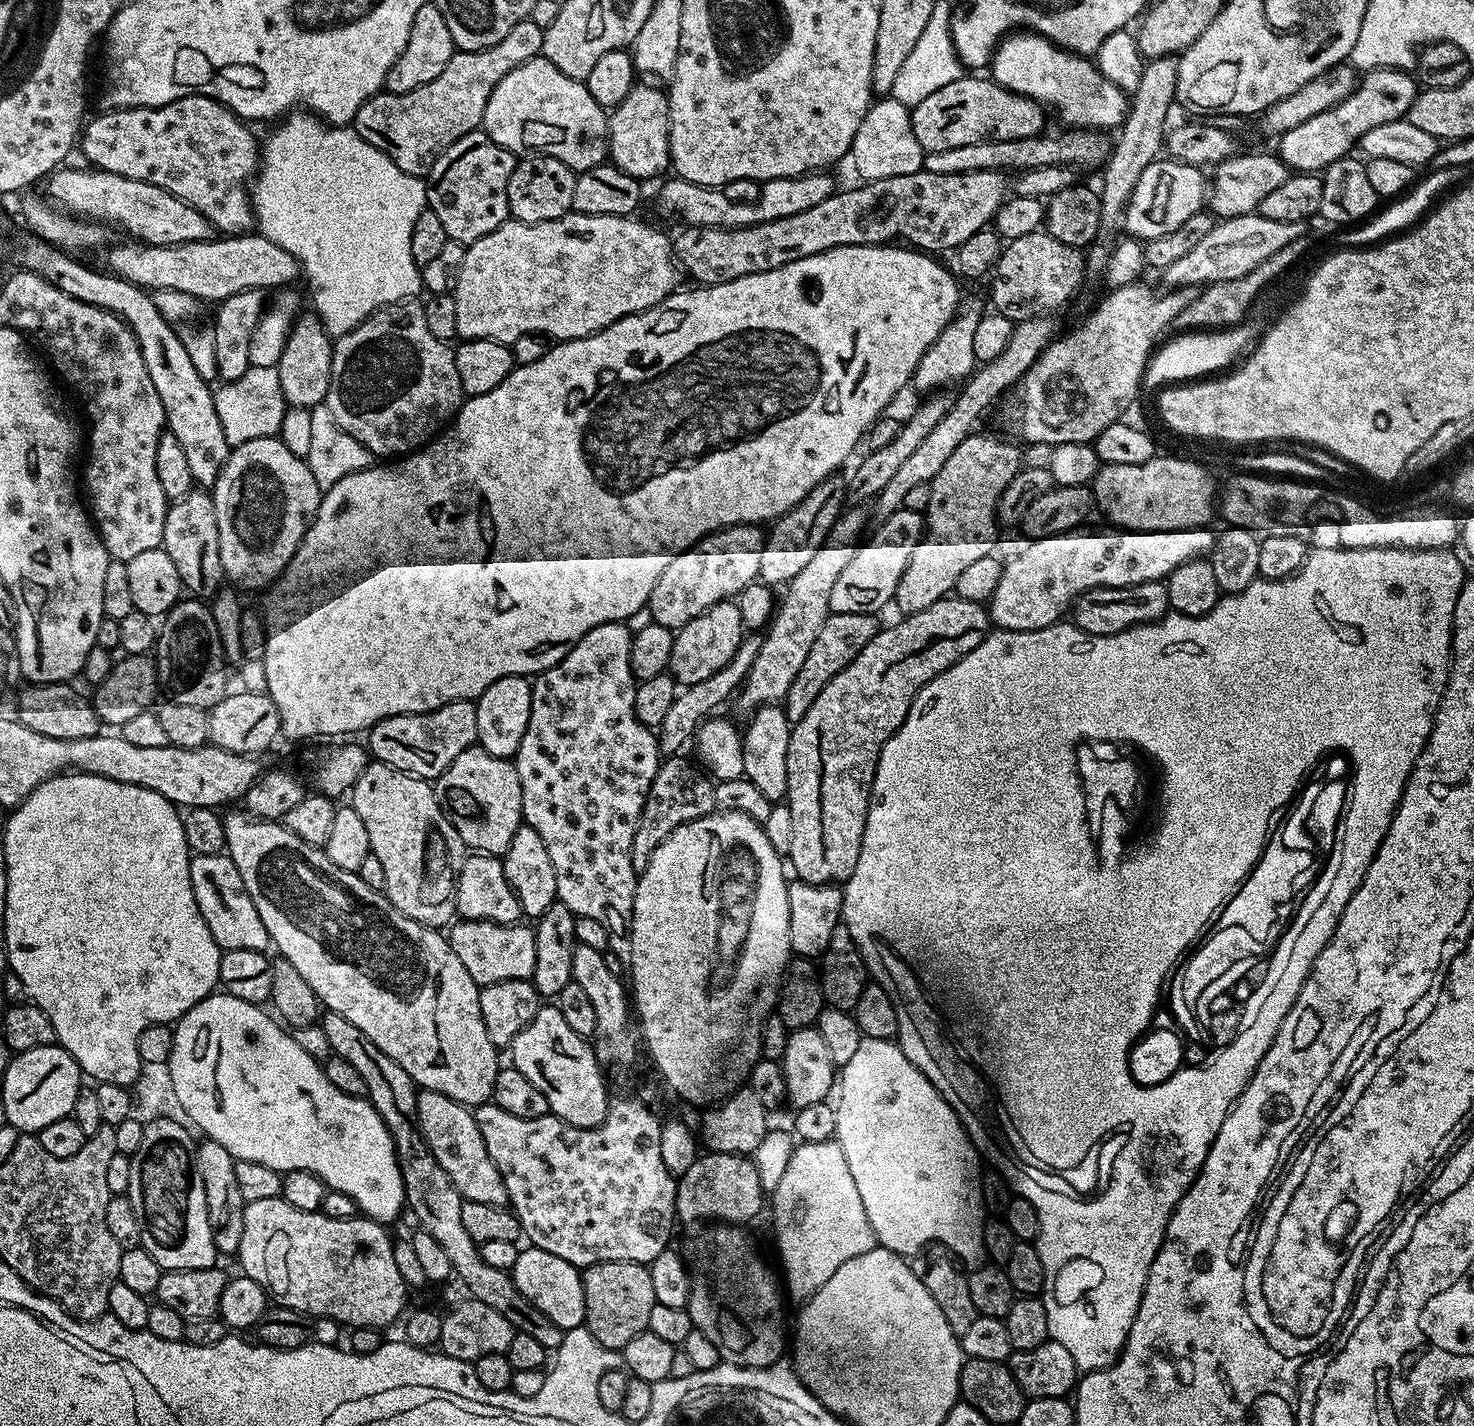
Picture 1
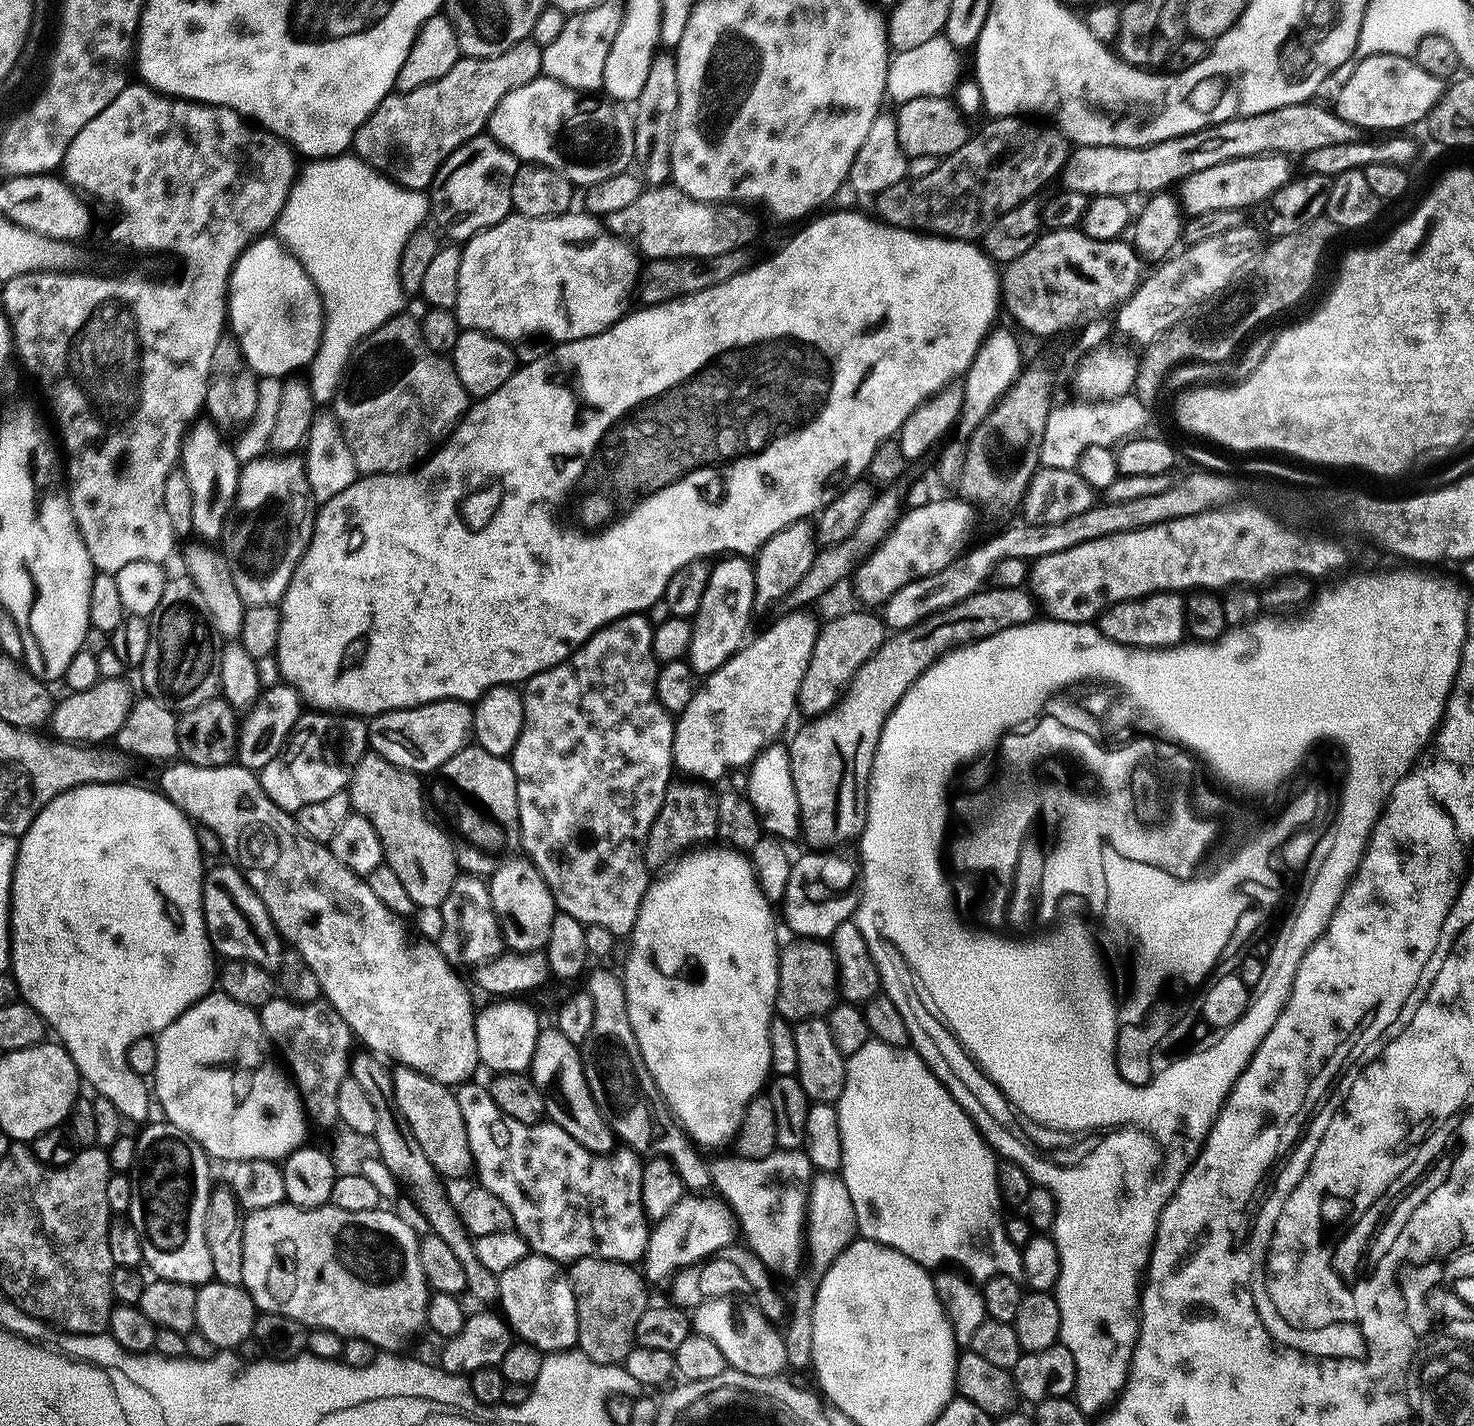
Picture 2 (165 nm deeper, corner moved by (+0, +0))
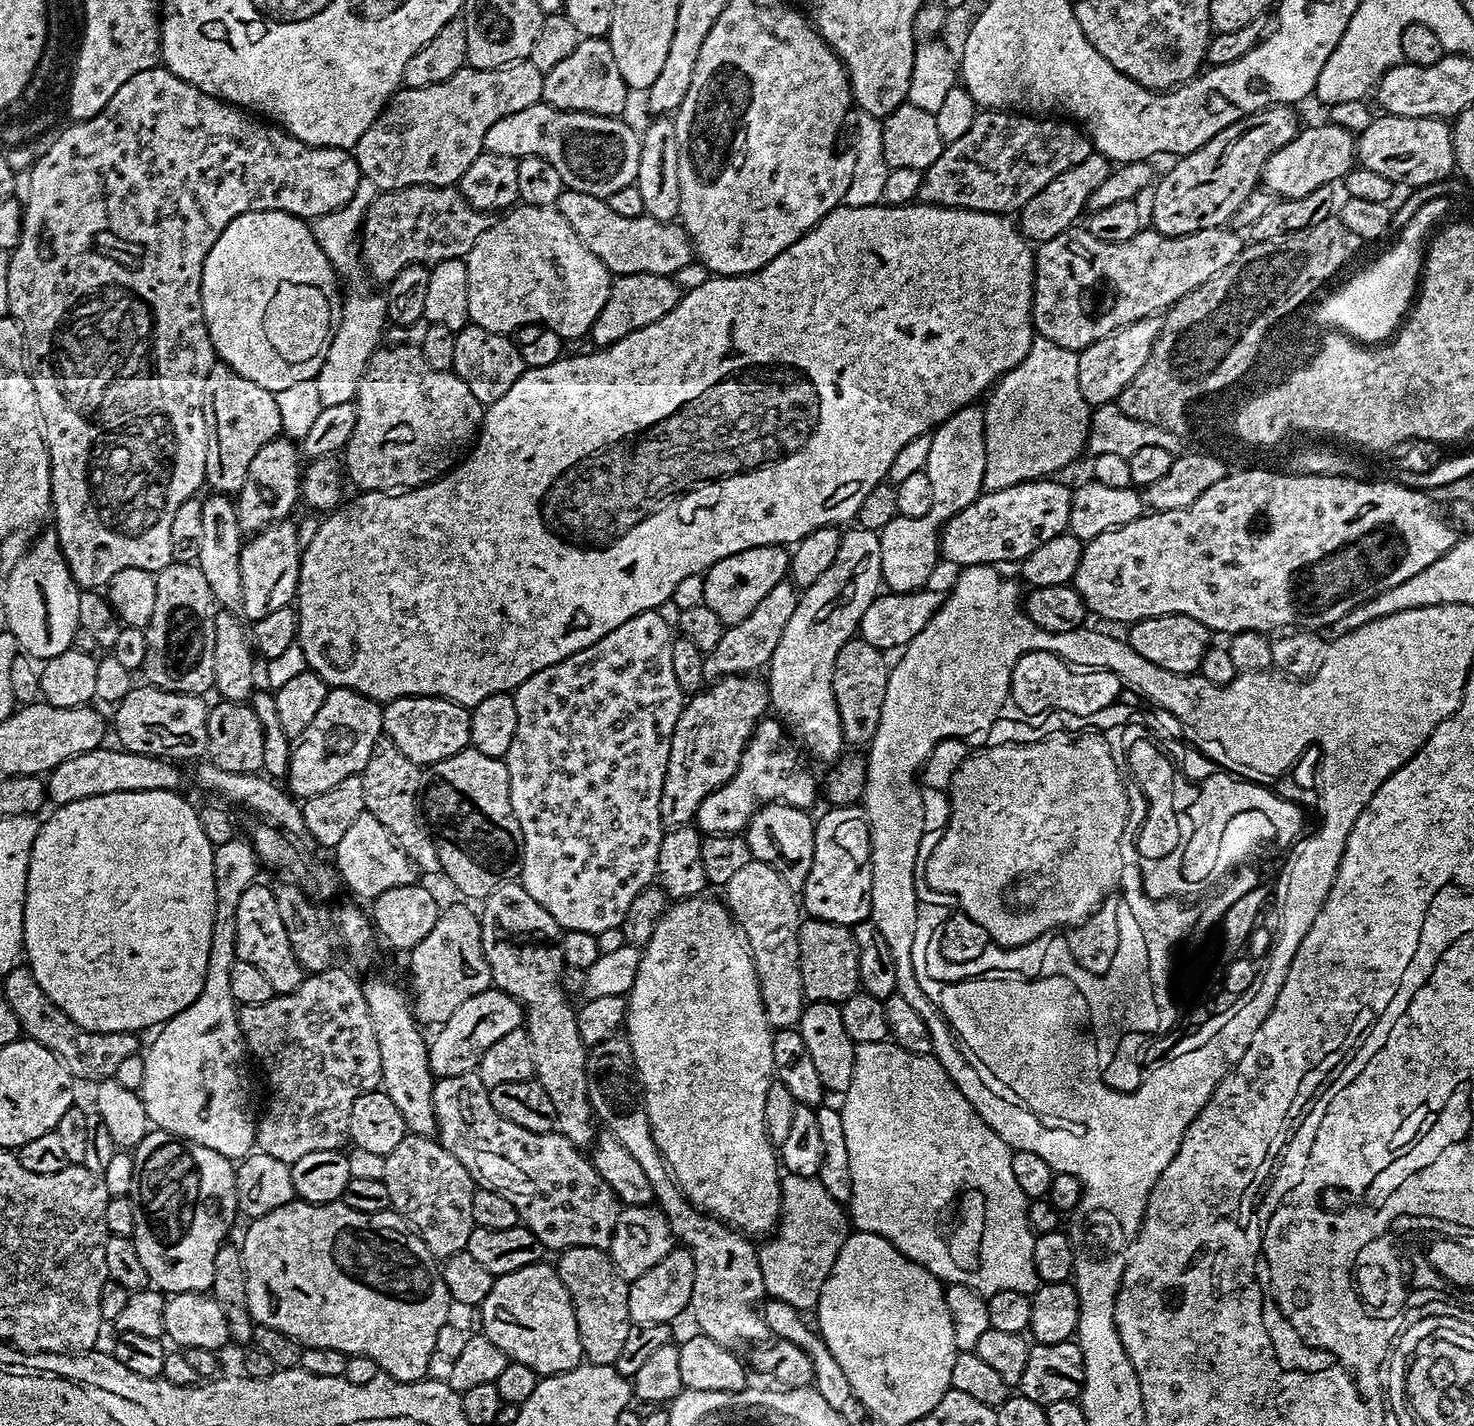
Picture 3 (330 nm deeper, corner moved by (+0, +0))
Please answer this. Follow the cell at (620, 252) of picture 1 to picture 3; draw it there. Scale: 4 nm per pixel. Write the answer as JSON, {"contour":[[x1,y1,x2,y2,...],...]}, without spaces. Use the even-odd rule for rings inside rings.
{"contour":[[520,204,505,211,474,242,466,257,468,265,468,319,491,332,515,333,523,324,544,324,565,342,579,336,587,337,594,326,594,318,602,314,610,286,614,279,608,267,574,234,574,226,562,218,556,207,539,208]]}

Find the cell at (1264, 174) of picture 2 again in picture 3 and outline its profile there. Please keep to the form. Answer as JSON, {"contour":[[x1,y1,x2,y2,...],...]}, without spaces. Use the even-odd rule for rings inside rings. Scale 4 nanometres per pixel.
{"contour":[[1320,124,1317,128,1305,127,1296,133,1289,144,1282,146,1264,167,1262,184,1273,197,1289,200,1302,198,1319,188,1327,188,1343,181,1345,174,1354,167,1356,142,1353,133,1336,124]]}

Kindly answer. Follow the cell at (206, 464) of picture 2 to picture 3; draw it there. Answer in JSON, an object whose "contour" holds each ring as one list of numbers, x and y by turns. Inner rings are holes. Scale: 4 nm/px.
{"contour":[[212,494,210,496,209,500,205,499,202,503,202,542,198,550,198,566,202,574,206,574,206,582,210,582,210,590,214,594,217,605,223,611,243,617,240,519,231,495]]}

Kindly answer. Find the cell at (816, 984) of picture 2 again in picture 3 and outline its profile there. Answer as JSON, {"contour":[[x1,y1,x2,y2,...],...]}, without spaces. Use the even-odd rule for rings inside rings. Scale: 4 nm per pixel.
{"contour":[[805,919,798,934,798,958,805,1001,841,1005,846,998,861,991,858,954,849,925]]}

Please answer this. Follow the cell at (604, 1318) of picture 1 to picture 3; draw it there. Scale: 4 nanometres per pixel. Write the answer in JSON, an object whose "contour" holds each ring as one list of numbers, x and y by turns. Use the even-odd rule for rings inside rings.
{"contour":[[574,1246,563,1249,554,1260,554,1267,562,1286,572,1299,574,1318,578,1322,578,1338,582,1342,583,1359,590,1364,615,1365,618,1354,630,1335,629,1281,614,1266,612,1257,603,1248]]}

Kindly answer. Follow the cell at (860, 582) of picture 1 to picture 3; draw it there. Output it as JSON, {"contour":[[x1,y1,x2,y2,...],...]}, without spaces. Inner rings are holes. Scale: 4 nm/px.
{"contour":[[1059,479,1023,480,1009,488,984,492,945,522,940,530,939,555,959,566,1001,566,1007,560,1022,561,1030,550,1038,550,1038,546,1050,542,1050,538,1065,535,1073,489,1056,480]]}

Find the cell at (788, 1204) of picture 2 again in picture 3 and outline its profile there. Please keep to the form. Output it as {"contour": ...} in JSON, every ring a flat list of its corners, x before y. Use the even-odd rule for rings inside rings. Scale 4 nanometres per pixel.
{"contour":[[783,1175,780,1208,775,1232,759,1249,765,1293,771,1299,808,1312,815,1309,838,1252,850,1235,850,1218,845,1207,832,1198,820,1180,813,1176]]}

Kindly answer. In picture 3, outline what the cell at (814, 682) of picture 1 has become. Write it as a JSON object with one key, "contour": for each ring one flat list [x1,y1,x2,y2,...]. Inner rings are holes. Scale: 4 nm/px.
{"contour":[[859,638,848,640,842,646,842,650,838,650,838,658,832,671,832,690,840,715,845,745,871,745,878,730,890,671,890,664,884,661,884,656,885,653,881,649,870,646,870,642]]}

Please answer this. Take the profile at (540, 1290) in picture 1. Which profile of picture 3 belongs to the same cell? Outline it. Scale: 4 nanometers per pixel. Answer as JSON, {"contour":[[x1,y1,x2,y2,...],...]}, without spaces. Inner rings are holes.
{"contour":[[541,1262,522,1266,522,1270,514,1270,510,1274,502,1274,493,1279,490,1294,486,1294,484,1303,479,1305,480,1320,484,1323,483,1335,498,1346,509,1358,517,1360,522,1366,530,1366,537,1376,557,1376,563,1372,574,1370,582,1362,584,1351,578,1338,578,1322,574,1318,574,1306,566,1286,558,1278,555,1267,551,1263]]}

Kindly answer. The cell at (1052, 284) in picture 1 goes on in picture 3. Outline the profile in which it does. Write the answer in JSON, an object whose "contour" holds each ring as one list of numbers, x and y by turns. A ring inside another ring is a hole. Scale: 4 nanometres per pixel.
{"contour":[[1073,226,1067,228,1062,234,1058,234,1058,238,1050,238,1045,244,1041,244,1035,249,1036,277,1032,283,1032,327,1043,339,1054,342,1059,348,1068,348,1071,352,1079,353,1080,349,1114,334,1119,328,1130,326,1147,316,1167,313,1173,304,1177,304,1186,296,1191,296,1197,288,1211,285,1231,266,1234,258,1238,258,1240,251,1245,248,1245,241,1240,241,1240,236,1239,231,1225,226,1198,230,1194,234,1186,234,1185,236,1163,236,1155,230,1142,230,1138,234,1134,234,1134,238,1128,239,1127,242,1102,242,1102,238,1094,238,1094,234,1090,234,1087,227]]}

